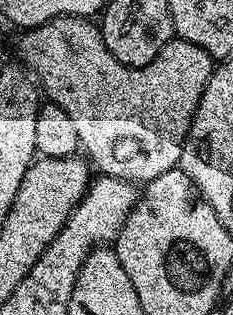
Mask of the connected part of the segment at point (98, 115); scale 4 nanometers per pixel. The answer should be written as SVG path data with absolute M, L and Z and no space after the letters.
M58 16L38 28L25 29L21 35L17 59L29 69L41 91L50 95L49 103L60 106L72 118L81 151L101 175L144 186L152 178L160 178L160 174L168 174L168 170L181 165L186 135L200 106L204 86L208 86L208 78L216 67L208 50L175 38L166 43L152 62L143 68L133 68L116 59L112 50L104 46L101 27L85 16Z

